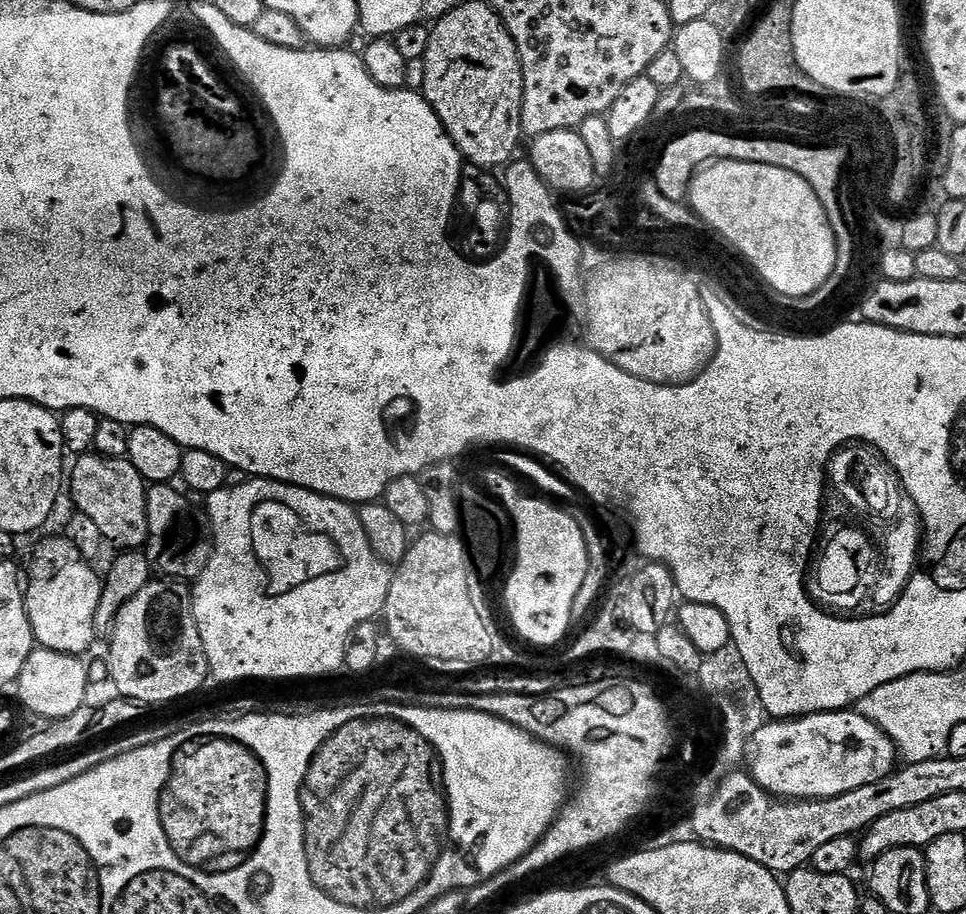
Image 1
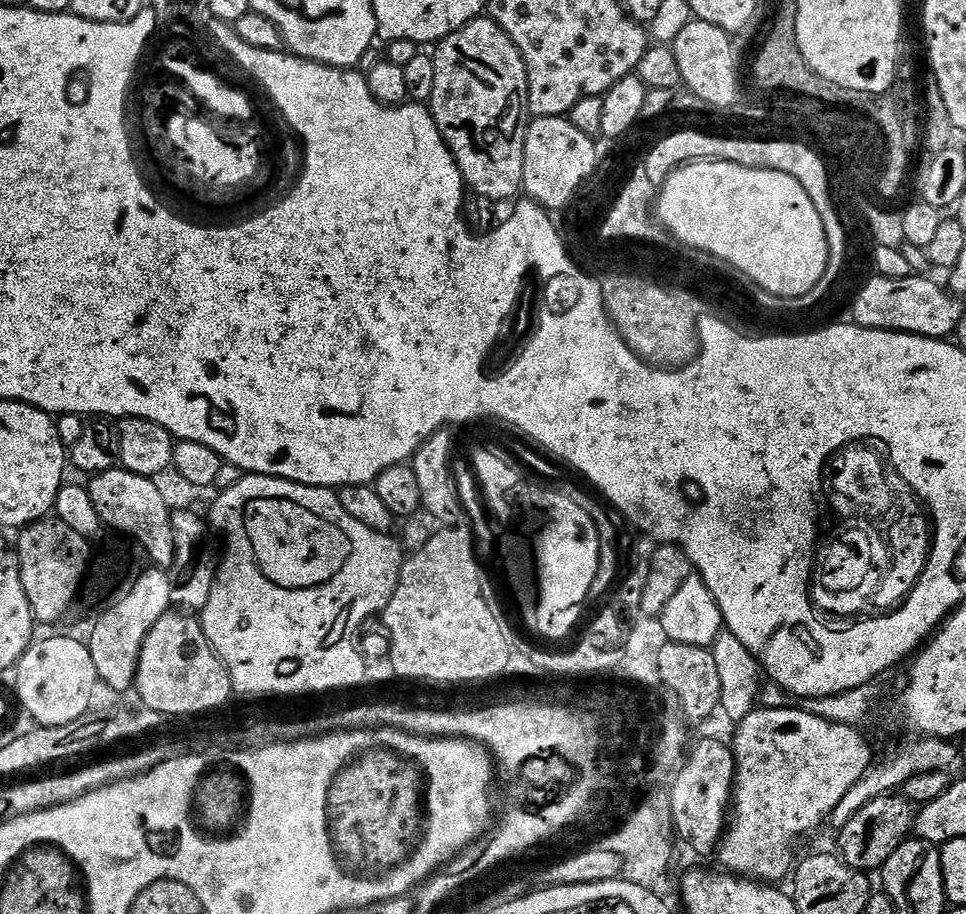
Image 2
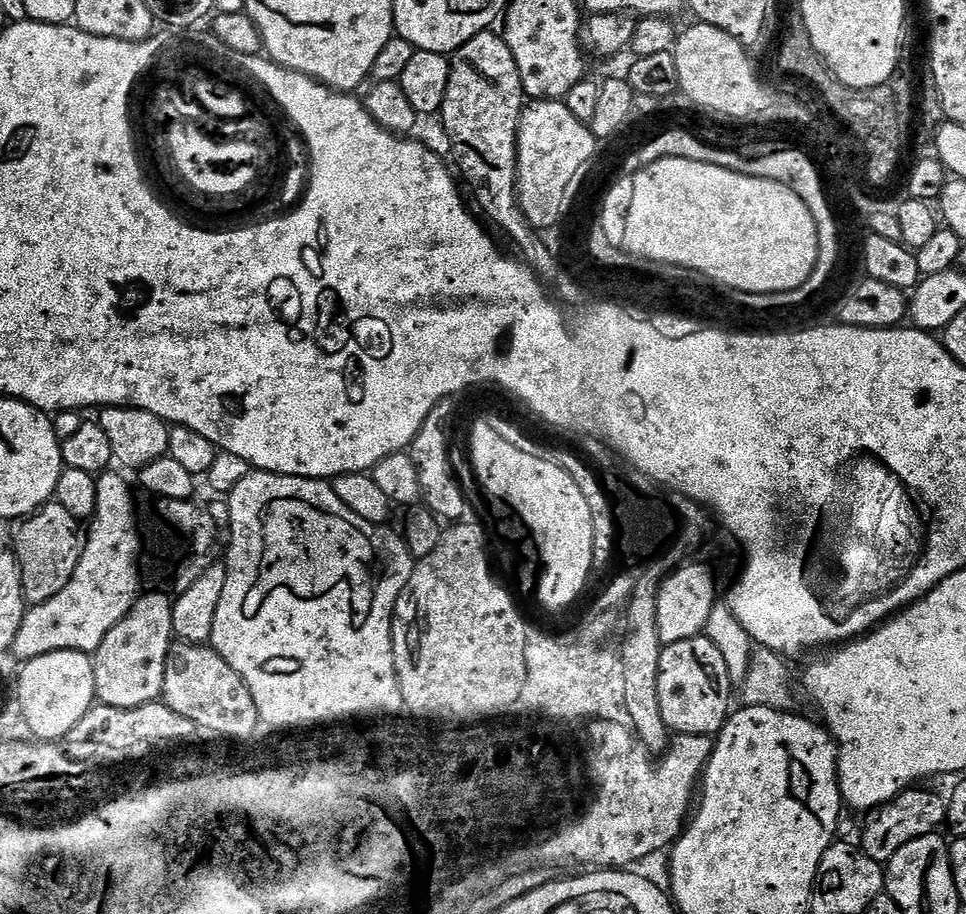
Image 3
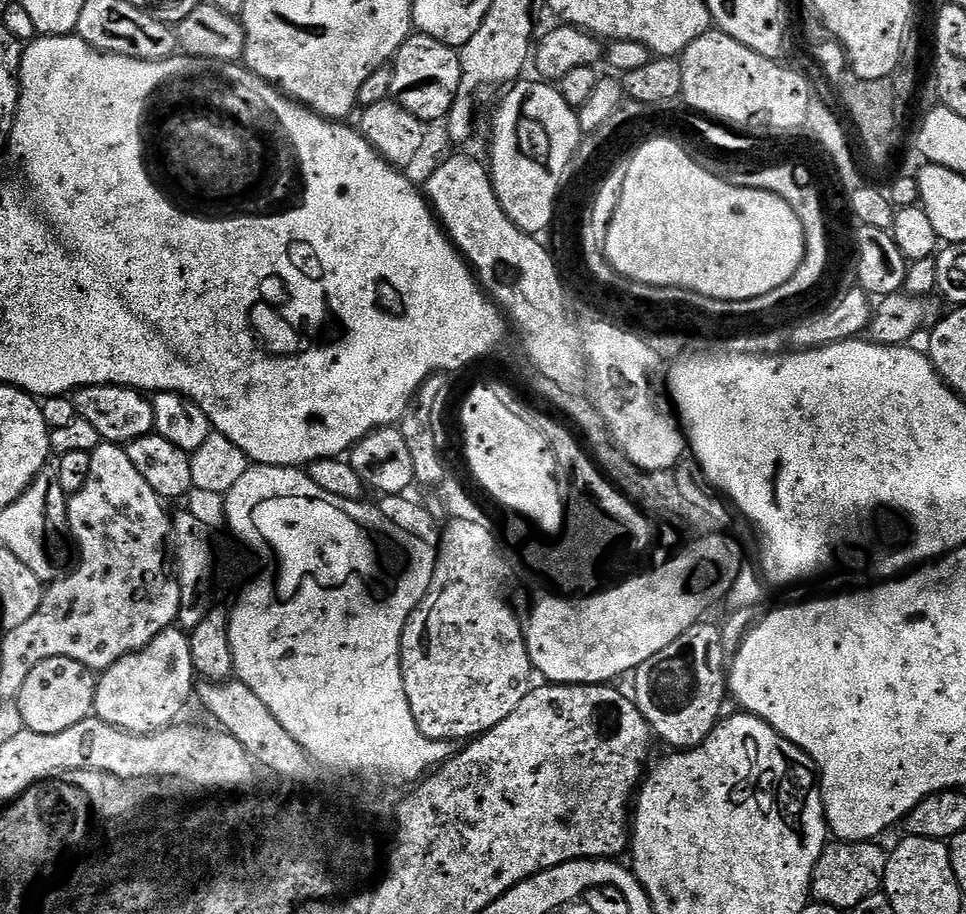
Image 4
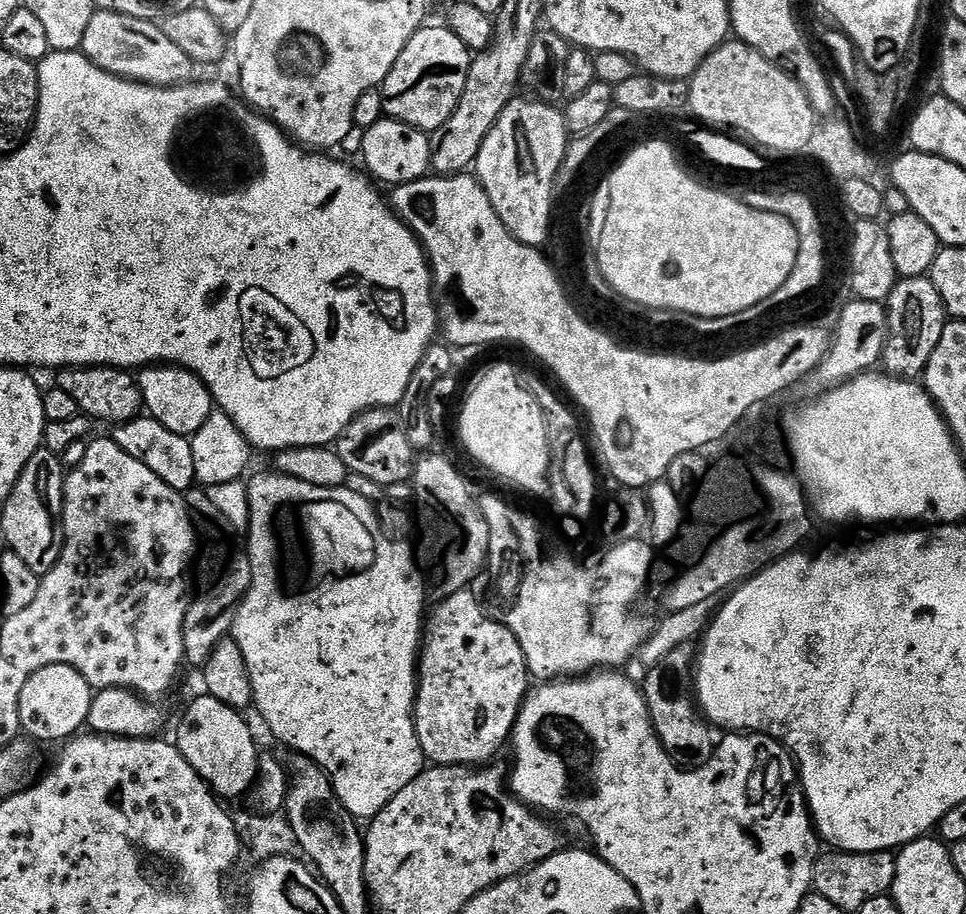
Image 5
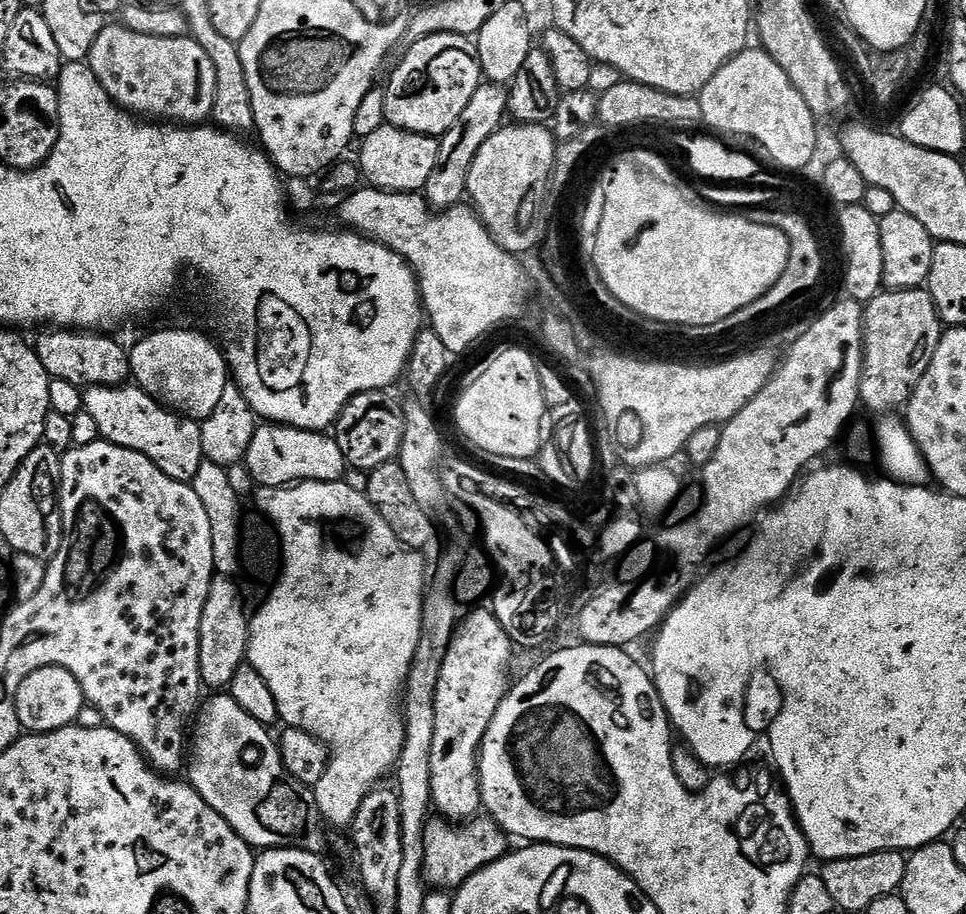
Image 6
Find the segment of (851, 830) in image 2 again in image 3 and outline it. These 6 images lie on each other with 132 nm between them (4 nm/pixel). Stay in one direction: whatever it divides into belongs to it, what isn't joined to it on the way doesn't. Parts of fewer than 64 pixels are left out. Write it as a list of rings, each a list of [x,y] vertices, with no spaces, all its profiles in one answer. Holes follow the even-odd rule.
[[[913,786],[900,792],[890,802],[879,804],[863,817],[864,829],[860,832],[858,847],[874,862],[887,865],[888,861],[906,846],[906,842],[914,842],[914,838],[926,838],[941,831],[948,818],[948,805],[945,797],[936,792],[927,792],[927,787]]]

